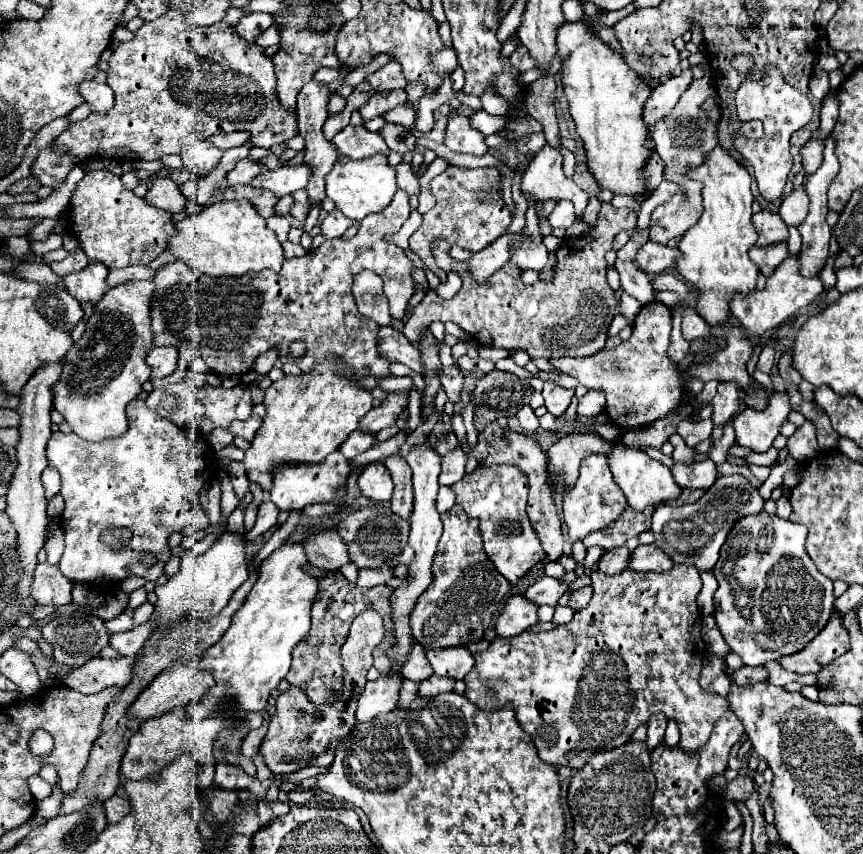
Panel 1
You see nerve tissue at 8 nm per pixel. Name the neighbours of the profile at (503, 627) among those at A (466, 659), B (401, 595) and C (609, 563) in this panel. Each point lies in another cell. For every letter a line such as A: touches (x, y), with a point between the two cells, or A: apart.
A: apart
B: apart
C: apart

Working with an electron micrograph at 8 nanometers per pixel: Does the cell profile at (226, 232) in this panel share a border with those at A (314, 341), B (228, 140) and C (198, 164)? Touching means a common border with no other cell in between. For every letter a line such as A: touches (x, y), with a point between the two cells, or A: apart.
A: touches (230, 276)
B: apart
C: apart

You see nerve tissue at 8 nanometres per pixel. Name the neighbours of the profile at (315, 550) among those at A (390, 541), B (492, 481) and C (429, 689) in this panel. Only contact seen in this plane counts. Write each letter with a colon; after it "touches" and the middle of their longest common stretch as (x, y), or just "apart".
A: touches (344, 543)
B: apart
C: apart

